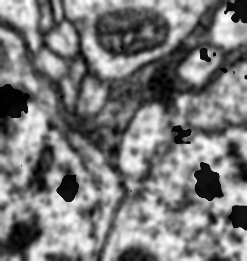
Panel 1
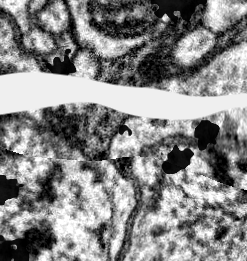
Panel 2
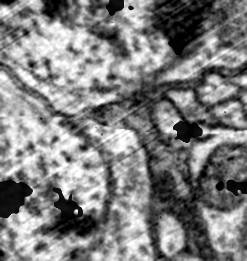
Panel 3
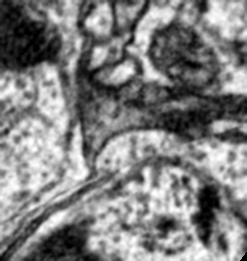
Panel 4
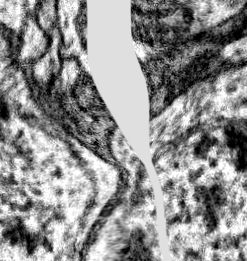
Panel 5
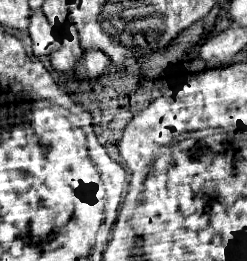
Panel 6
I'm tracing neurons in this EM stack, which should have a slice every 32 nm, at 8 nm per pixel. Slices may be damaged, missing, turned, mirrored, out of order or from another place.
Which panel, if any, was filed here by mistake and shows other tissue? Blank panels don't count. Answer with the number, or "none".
none

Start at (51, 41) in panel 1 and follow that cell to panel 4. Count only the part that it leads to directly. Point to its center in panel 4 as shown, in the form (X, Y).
(126, 13)

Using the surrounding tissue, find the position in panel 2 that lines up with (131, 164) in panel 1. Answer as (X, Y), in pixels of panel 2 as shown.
(143, 170)

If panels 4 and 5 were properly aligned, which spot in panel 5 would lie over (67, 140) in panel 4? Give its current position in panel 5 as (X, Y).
(78, 159)

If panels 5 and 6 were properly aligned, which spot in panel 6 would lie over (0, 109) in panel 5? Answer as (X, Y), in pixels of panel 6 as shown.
(26, 100)

